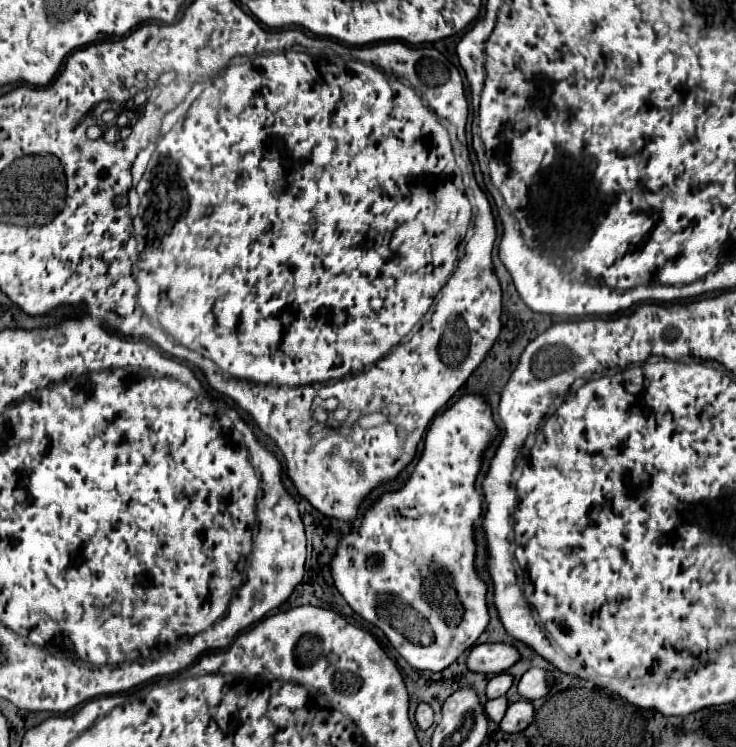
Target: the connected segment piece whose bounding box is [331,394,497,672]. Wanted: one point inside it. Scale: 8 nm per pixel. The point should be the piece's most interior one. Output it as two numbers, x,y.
382,569

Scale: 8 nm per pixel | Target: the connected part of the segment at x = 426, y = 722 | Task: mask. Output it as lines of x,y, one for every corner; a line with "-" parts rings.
419,704
415,710
415,722
421,730
427,730
433,724
433,710
429,704

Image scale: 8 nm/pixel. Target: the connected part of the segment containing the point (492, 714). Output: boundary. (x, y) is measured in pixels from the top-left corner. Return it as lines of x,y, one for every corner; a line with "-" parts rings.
505,696
503,698
495,698
495,700
487,700
487,704
485,704
485,712
487,712
489,720
493,720
497,724
503,720
505,710
507,710
507,698

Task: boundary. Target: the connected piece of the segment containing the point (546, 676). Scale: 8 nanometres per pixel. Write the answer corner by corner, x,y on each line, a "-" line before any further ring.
529,668
521,680
519,680
519,694
525,698
525,700
537,700
537,698
543,698
553,686
553,674
549,670
543,670
543,668

